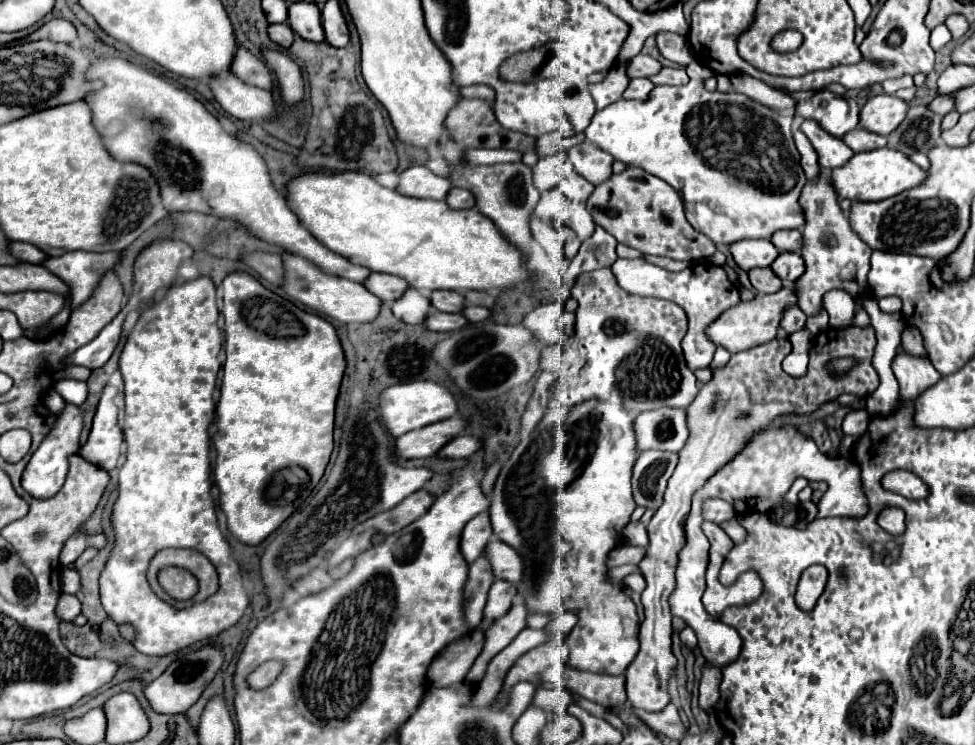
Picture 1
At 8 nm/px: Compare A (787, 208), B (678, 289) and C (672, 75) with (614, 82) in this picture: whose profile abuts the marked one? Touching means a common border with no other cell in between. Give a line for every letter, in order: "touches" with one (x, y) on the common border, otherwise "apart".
A: touches (609, 104)
B: apart
C: apart

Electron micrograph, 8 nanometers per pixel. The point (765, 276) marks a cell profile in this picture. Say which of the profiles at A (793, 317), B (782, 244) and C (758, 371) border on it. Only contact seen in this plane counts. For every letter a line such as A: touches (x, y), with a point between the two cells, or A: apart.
A: apart
B: apart
C: apart

